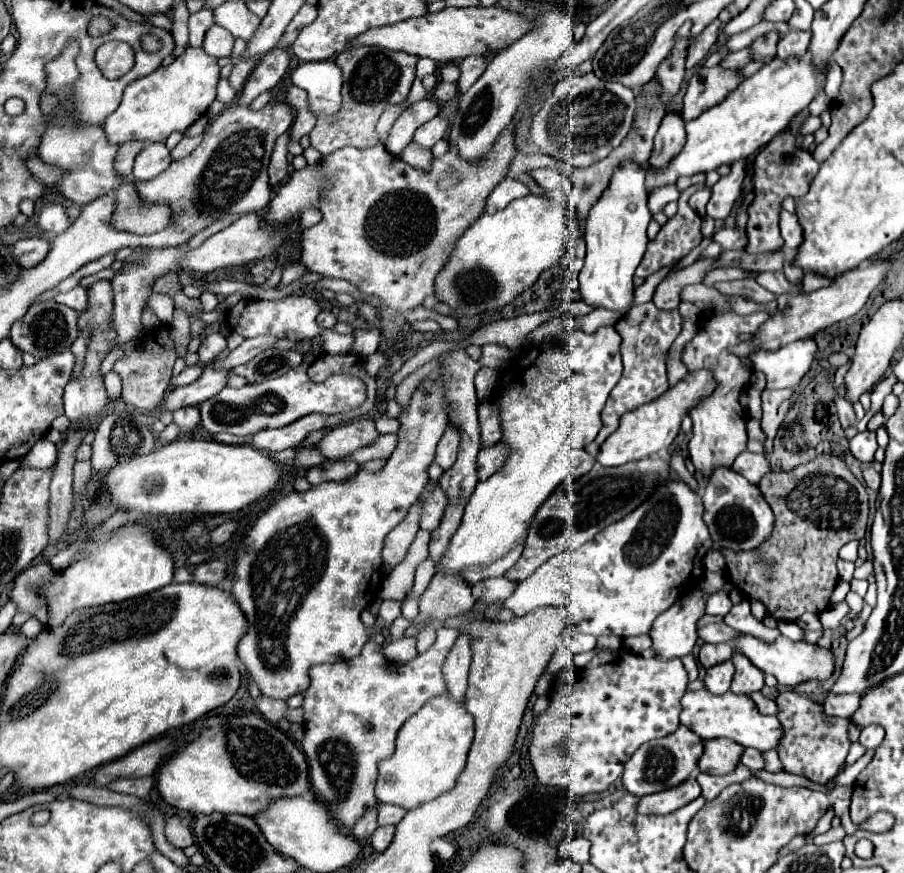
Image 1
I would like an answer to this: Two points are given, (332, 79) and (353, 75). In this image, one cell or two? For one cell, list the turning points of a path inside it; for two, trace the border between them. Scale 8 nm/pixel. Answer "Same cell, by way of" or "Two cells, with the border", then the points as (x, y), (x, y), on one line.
Two cells, with the border (317, 119), (319, 117), (336, 115), (342, 105), (341, 89), (343, 86), (343, 74), (340, 68), (337, 67), (334, 59)

